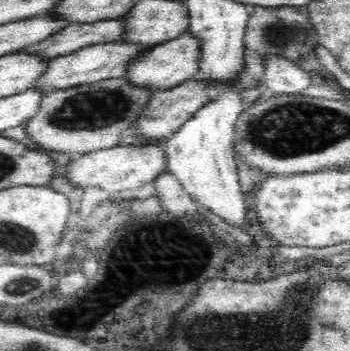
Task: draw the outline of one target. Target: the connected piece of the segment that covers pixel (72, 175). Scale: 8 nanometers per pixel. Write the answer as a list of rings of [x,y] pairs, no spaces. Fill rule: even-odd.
[[[160,142],[158,145],[116,145],[74,156],[66,165],[66,179],[76,188],[98,187],[107,196],[112,196],[122,192],[137,193],[143,185],[152,182],[166,169],[167,157]]]

